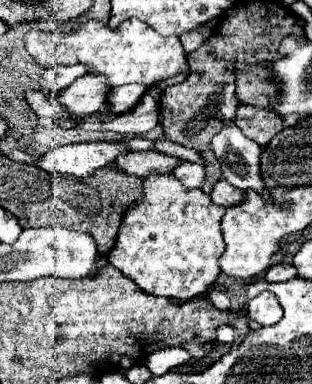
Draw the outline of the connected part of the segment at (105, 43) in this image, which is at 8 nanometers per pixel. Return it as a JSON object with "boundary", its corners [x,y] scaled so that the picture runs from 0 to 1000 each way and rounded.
{"boundary":[[[413,49],[381,65],[381,76],[349,76],[317,55],[279,55],[228,91],[183,91],[144,81],[93,81],[80,91],[80,117],[93,143],[131,164],[131,174],[157,169],[240,169],[272,164],[311,195],[337,195],[349,227],[401,221],[401,216],[471,216],[490,221],[516,206],[548,206],[580,185],[599,185],[593,133],[580,122],[574,96],[522,96],[490,81],[471,60],[446,49]]]}

